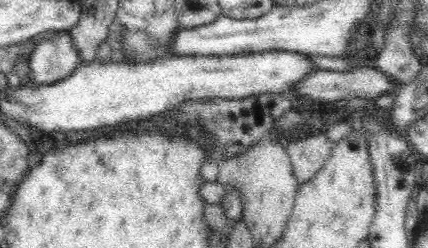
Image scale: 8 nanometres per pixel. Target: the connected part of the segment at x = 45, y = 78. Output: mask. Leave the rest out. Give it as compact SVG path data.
M60 31L49 41L40 41L29 57L29 75L25 85L49 85L67 77L79 66L79 54L69 32Z

